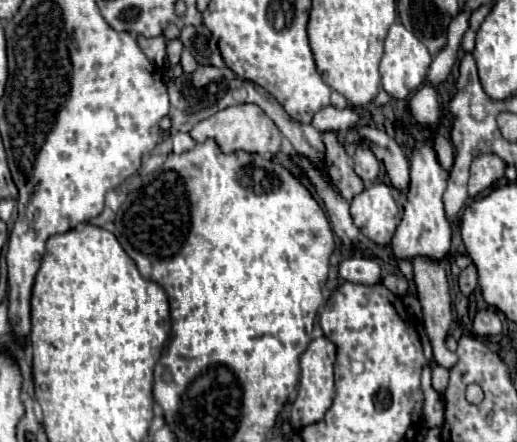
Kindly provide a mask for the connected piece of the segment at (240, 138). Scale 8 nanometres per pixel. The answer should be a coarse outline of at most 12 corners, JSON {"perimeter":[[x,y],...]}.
{"perimeter":[[256,104],[228,106],[198,122],[196,142],[222,152],[276,154],[278,126]]}

